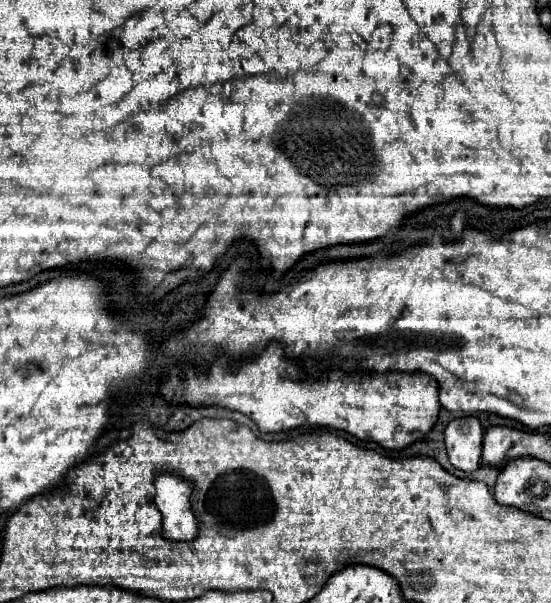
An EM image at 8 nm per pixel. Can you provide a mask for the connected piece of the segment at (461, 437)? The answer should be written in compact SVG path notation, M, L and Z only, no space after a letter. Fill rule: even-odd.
M476 416L454 418L444 430L444 444L454 468L472 472L480 466L484 428Z

